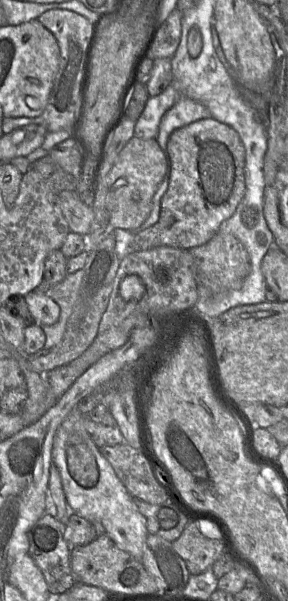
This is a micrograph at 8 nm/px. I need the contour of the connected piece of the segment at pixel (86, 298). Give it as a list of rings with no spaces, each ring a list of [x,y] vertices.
[[[110,234],[95,248],[87,248],[88,257],[83,267],[84,277],[73,311],[68,319],[66,330],[61,342],[50,350],[44,348],[34,355],[27,356],[29,368],[41,375],[45,375],[59,367],[69,364],[80,355],[94,341],[101,318],[106,311],[113,280],[119,268],[120,260],[116,255],[115,237]]]

